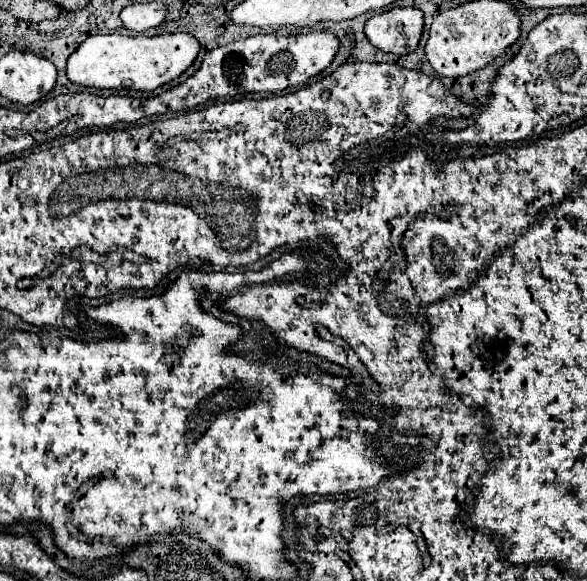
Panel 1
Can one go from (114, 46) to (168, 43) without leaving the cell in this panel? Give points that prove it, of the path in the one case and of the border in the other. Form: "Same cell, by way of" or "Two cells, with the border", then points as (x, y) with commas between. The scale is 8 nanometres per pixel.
Same cell, by way of (141, 43)

